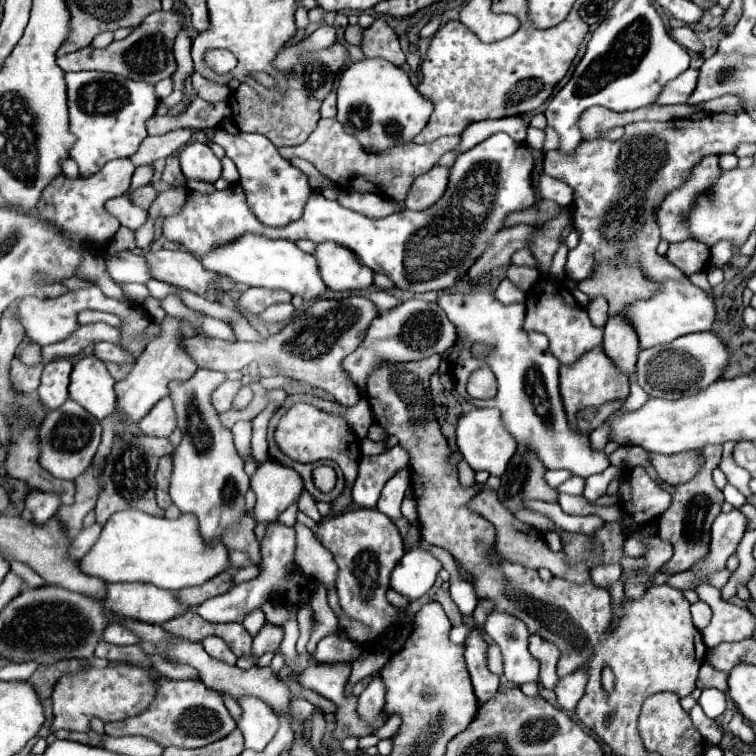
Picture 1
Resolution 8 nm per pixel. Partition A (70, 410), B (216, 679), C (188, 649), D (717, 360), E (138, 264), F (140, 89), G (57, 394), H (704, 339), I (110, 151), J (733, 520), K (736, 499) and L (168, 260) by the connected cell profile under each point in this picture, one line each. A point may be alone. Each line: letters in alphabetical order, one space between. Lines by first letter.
A
B C
D H
E
F I
G
J
K
L

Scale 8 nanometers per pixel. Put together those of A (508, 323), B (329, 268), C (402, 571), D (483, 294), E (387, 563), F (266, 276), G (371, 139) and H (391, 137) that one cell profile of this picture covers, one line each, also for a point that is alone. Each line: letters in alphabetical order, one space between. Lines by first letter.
A D
B
C
E
F
G H

